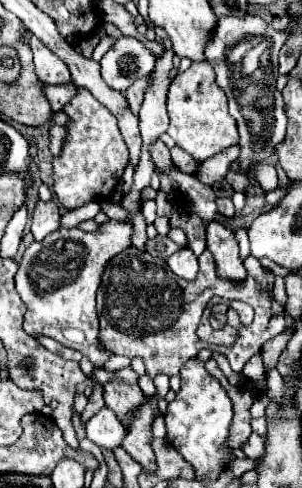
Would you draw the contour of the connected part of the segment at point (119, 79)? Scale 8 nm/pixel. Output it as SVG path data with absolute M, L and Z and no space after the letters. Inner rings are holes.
M120 37L102 57L102 79L116 91L126 91L136 79L150 75L154 53L134 37Z

